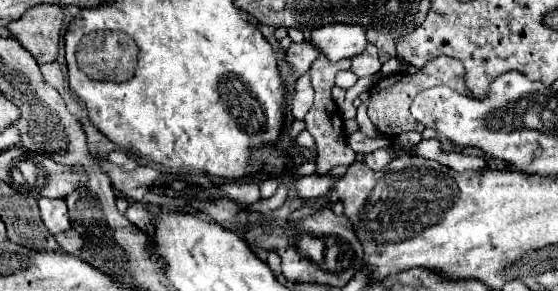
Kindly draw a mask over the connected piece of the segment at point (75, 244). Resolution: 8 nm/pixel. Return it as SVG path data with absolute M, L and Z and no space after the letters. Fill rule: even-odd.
M74 230L60 232L60 234L56 236L56 242L60 244L62 250L66 250L66 252L70 252L70 254L80 254L80 248L82 248L82 244L84 244L82 236L78 236Z

